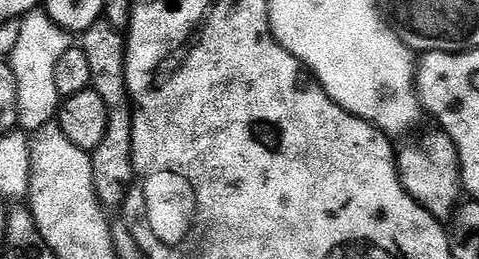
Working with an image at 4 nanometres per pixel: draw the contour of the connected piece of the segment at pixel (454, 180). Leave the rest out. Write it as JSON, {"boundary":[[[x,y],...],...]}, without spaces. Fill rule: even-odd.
{"boundary":[[[436,131],[421,143],[421,149],[405,149],[397,153],[397,170],[403,187],[415,203],[419,203],[431,216],[442,223],[454,220],[463,201],[461,160],[455,143],[443,131]]]}

